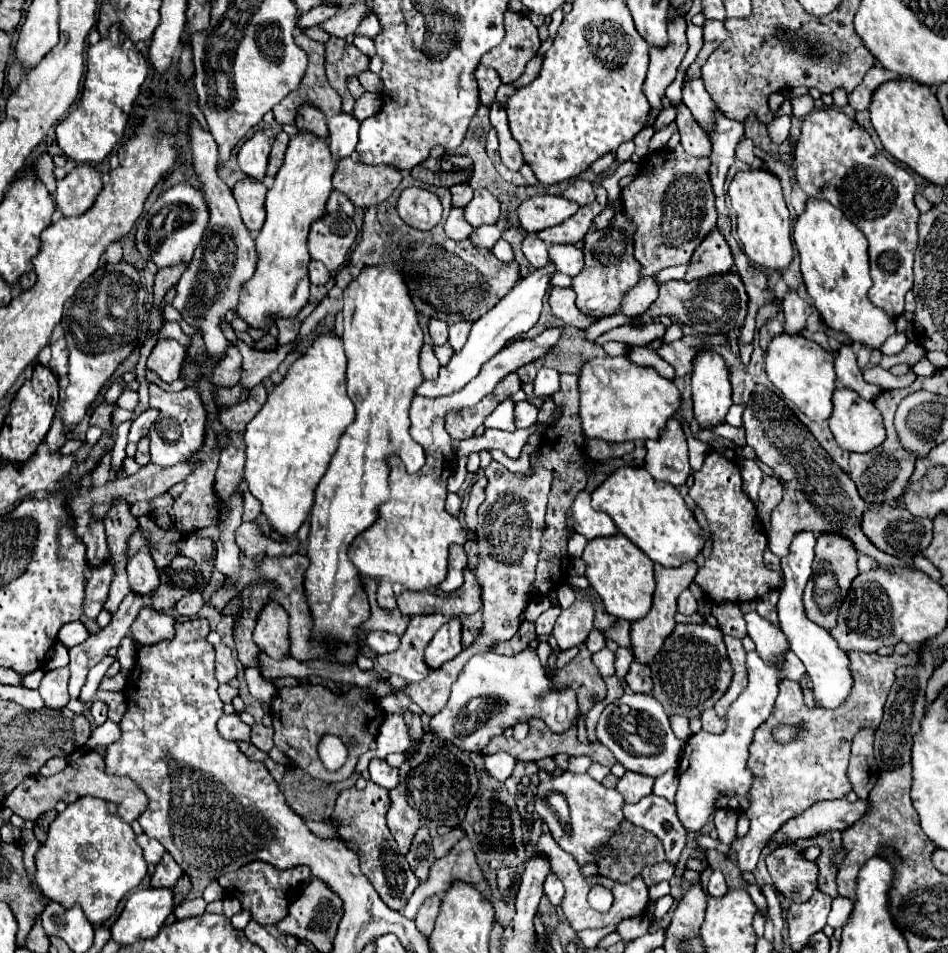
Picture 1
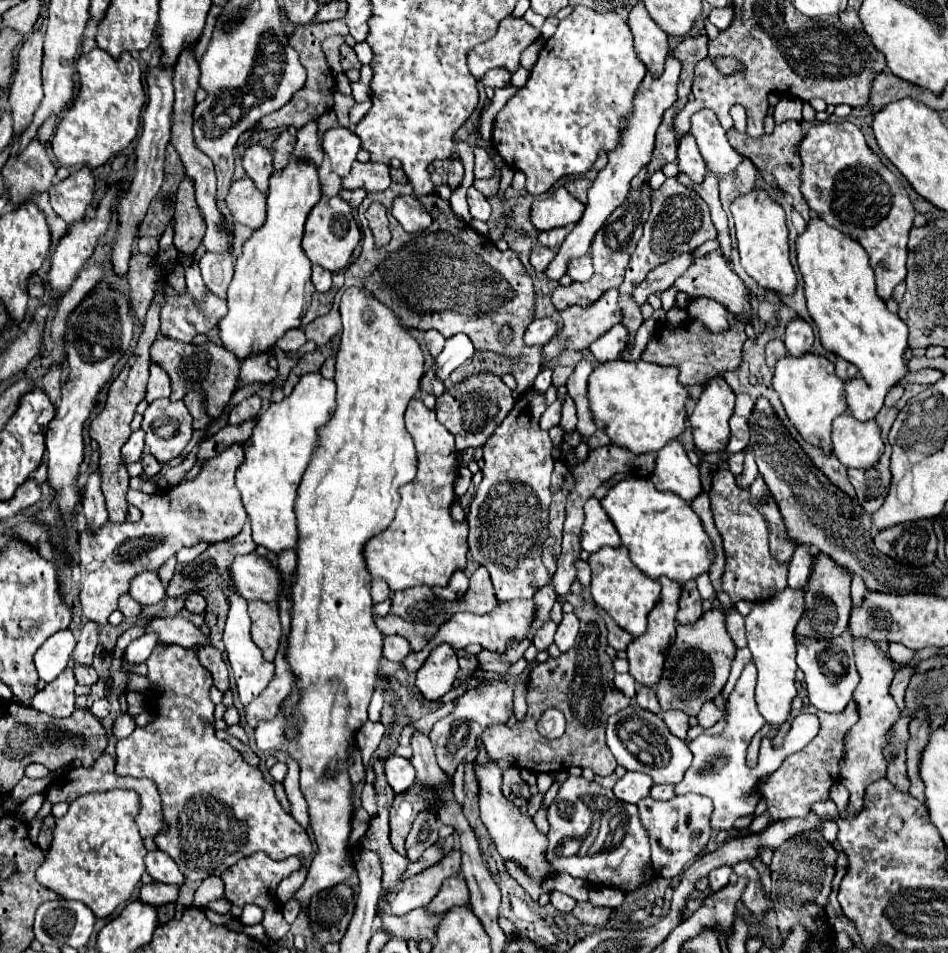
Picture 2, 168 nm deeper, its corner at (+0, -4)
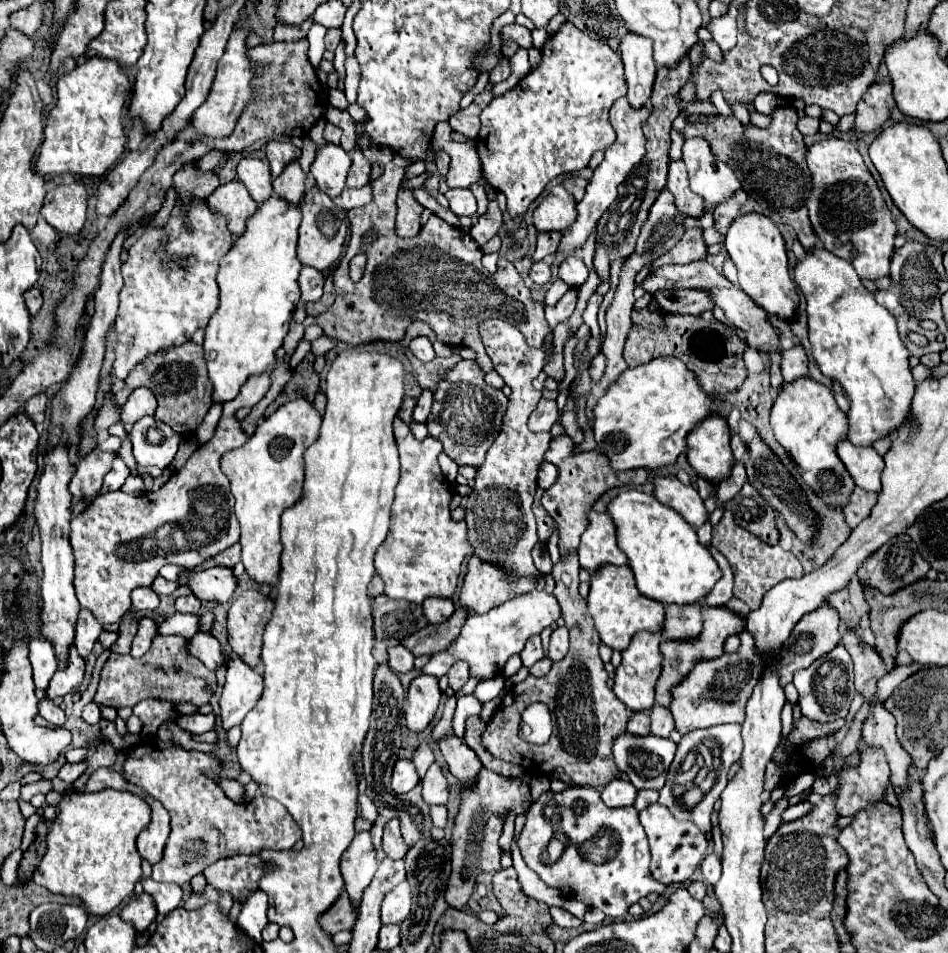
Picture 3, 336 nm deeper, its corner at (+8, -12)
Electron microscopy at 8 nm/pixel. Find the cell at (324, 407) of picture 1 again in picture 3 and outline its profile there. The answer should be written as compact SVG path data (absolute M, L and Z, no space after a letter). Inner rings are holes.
M296 398L280 406L270 418L264 418L254 436L236 450L222 456L222 472L230 480L236 498L236 518L242 526L242 564L258 584L276 586L280 574L280 514L302 494L302 452L318 438L322 416L312 402Z

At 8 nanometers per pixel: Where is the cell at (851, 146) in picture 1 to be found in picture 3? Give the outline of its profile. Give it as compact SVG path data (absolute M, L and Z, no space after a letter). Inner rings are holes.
M836 136L818 140L808 148L806 164L812 174L812 192L806 206L810 210L812 228L822 246L832 254L850 260L860 278L874 282L890 276L896 224L856 144Z

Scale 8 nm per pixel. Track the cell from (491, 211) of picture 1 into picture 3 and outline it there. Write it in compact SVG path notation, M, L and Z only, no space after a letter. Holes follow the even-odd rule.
M448 190L444 196L448 198L450 210L456 216L468 216L468 218L476 216L476 198L472 196L470 190Z

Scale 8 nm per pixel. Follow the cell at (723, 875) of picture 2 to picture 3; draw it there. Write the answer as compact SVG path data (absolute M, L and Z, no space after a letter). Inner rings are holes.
M710 854L710 856L704 858L704 862L702 862L702 876L712 886L720 880L720 860L716 858L716 854Z

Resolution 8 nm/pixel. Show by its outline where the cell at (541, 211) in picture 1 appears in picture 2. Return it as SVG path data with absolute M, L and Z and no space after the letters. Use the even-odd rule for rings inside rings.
M564 186L556 188L550 196L534 200L532 224L538 230L552 230L566 224L576 224L584 214L584 204L576 200Z

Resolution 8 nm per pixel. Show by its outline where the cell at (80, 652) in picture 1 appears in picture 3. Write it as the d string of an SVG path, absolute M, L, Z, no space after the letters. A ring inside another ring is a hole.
M80 610L74 644L76 644L76 650L82 658L86 658L92 652L94 642L98 640L100 634L102 634L102 626L98 624L98 620L92 618L92 614L88 610Z

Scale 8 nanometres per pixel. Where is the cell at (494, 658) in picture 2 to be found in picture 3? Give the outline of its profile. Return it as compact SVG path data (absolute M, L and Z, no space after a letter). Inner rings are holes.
M456 662L450 672L448 672L448 680L450 680L450 688L454 688L454 692L458 692L464 682L470 678L470 670L468 670L468 662Z

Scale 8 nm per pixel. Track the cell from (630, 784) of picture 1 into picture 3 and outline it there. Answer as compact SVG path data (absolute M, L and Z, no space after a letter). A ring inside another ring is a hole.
M612 780L610 784L604 786L602 790L602 802L610 808L624 808L624 806L634 806L638 790L624 780Z

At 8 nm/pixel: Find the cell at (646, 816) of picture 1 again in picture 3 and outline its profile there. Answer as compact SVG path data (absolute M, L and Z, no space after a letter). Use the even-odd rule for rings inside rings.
M652 804L640 812L640 824L646 830L652 850L652 864L650 864L652 876L664 884L686 882L694 874L698 864L704 860L704 852L708 848L706 834L700 832L700 828L694 822L684 822L674 818L666 806L658 804Z

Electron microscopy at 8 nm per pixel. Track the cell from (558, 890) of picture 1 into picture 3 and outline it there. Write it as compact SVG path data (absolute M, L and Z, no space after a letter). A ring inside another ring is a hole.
M550 908L550 914L552 914L552 920L554 924L558 924L560 928L578 928L582 924L580 918L576 918L574 914L570 914L568 910L564 908Z

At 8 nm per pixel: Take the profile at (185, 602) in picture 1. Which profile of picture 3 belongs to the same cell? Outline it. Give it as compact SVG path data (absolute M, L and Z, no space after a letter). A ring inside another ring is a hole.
M194 594L180 596L180 598L176 598L176 610L178 610L178 612L198 614L198 610L200 610L200 600L198 600Z

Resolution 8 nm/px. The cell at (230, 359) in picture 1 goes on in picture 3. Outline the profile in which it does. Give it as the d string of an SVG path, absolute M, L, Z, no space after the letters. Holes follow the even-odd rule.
M186 342L184 346L176 346L172 350L160 350L160 354L144 358L144 362L140 362L140 366L136 366L136 370L132 370L132 374L126 378L124 388L114 394L114 402L122 406L132 394L132 390L138 386L146 386L154 392L158 400L154 416L170 424L172 430L182 436L196 432L196 428L202 424L206 412L212 406L212 384L208 382L204 350L194 342Z

